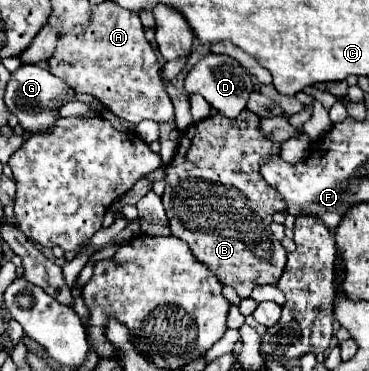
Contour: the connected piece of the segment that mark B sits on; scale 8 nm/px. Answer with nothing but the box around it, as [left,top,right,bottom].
[162,109,286,297]

